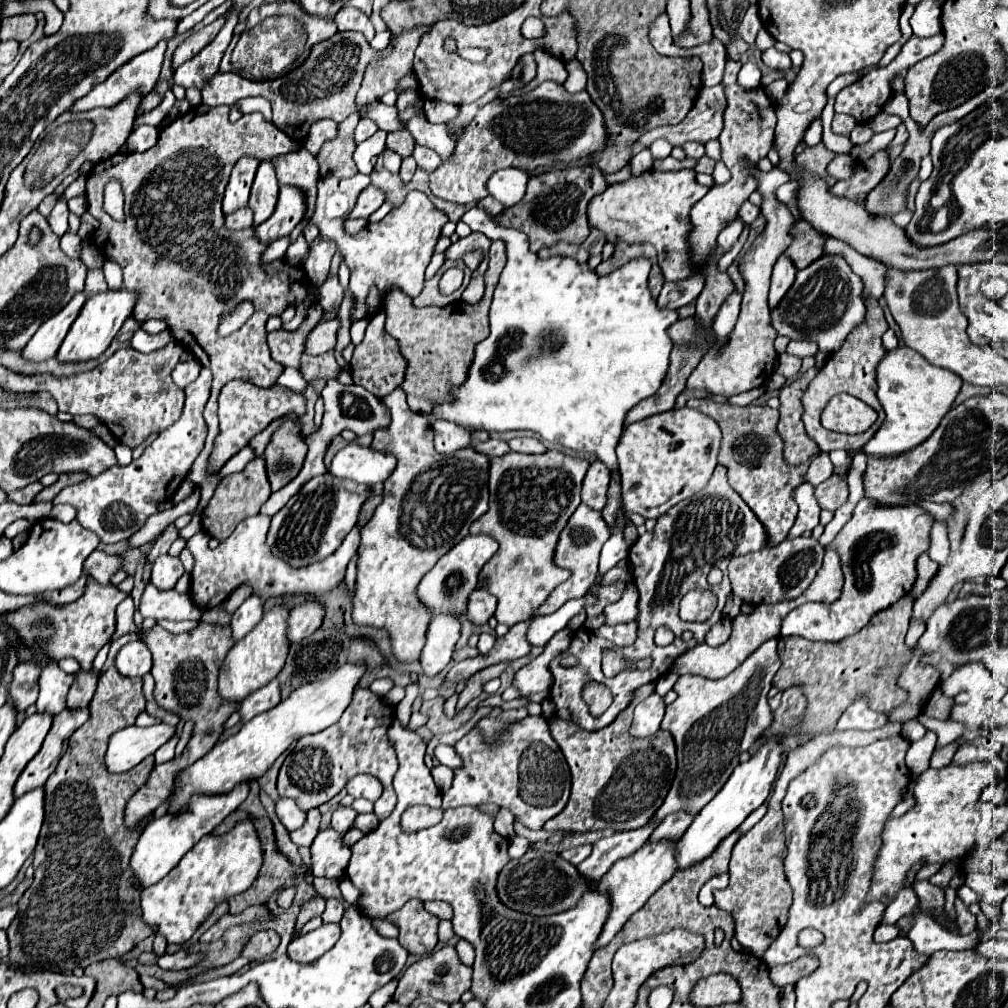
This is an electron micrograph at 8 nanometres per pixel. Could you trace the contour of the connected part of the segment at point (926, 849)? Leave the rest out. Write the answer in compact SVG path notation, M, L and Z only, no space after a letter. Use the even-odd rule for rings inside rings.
M969 763L963 767L947 765L943 769L929 767L923 772L915 785L915 805L905 815L885 821L867 899L889 905L903 889L907 873L915 863L945 863L967 855L975 843L975 829L981 819L977 801L985 787L995 781L997 773L989 763Z

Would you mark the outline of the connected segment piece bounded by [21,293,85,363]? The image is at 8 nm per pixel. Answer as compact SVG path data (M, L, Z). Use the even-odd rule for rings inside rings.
M83 293L75 295L75 299L71 299L71 303L67 303L67 307L63 307L63 311L59 311L57 315L47 319L37 329L37 333L31 337L31 341L21 349L21 357L25 361L33 361L33 363L41 363L41 361L55 357L59 343L63 343L63 335L67 335L67 331L69 331L71 323L75 321L83 303L85 303L85 295Z

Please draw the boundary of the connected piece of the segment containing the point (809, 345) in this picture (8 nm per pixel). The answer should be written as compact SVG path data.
M789 341L787 351L789 355L797 355L797 357L807 357L807 355L815 355L818 346L813 341Z

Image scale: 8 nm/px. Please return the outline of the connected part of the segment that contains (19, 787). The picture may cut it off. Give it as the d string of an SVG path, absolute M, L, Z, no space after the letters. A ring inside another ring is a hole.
M63 709L59 715L53 717L53 725L43 741L41 751L27 763L27 767L23 769L23 773L15 783L15 797L21 797L27 791L45 785L49 775L55 771L63 751L67 749L69 737L85 723L87 717L89 709L79 709L79 711Z

